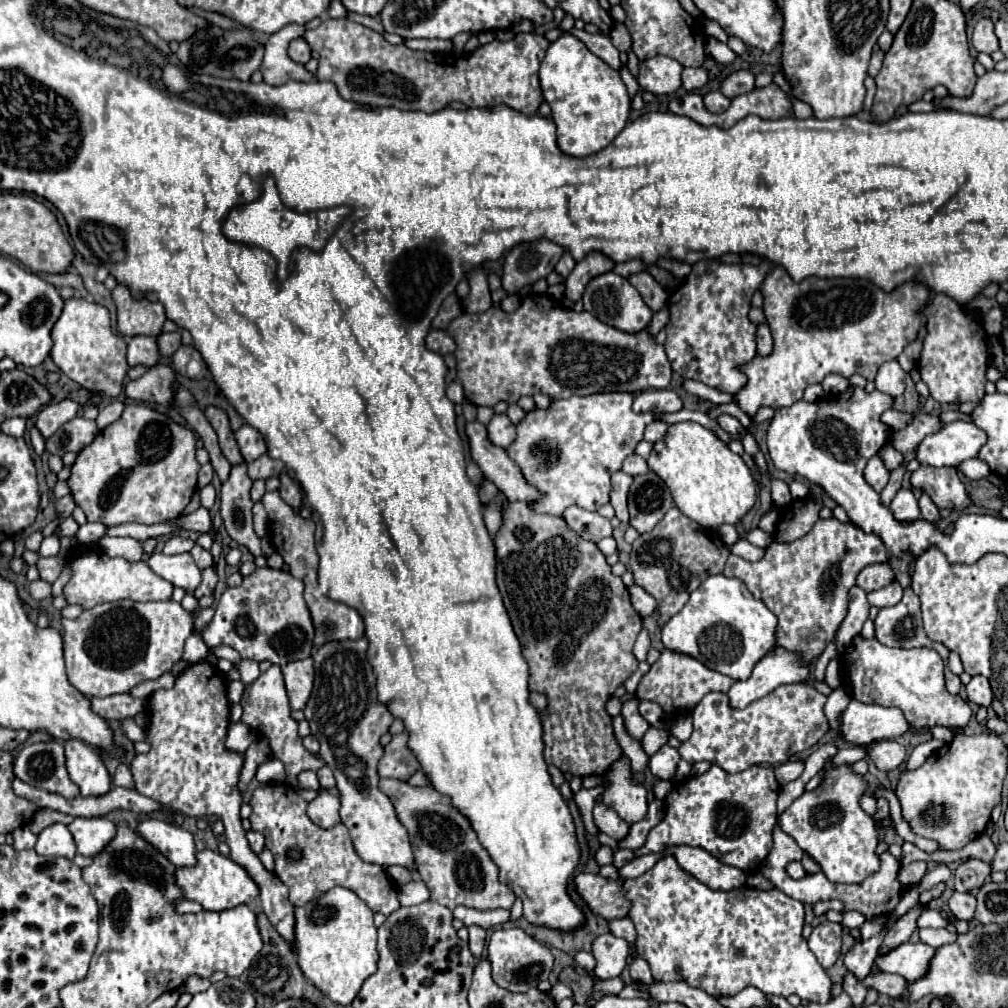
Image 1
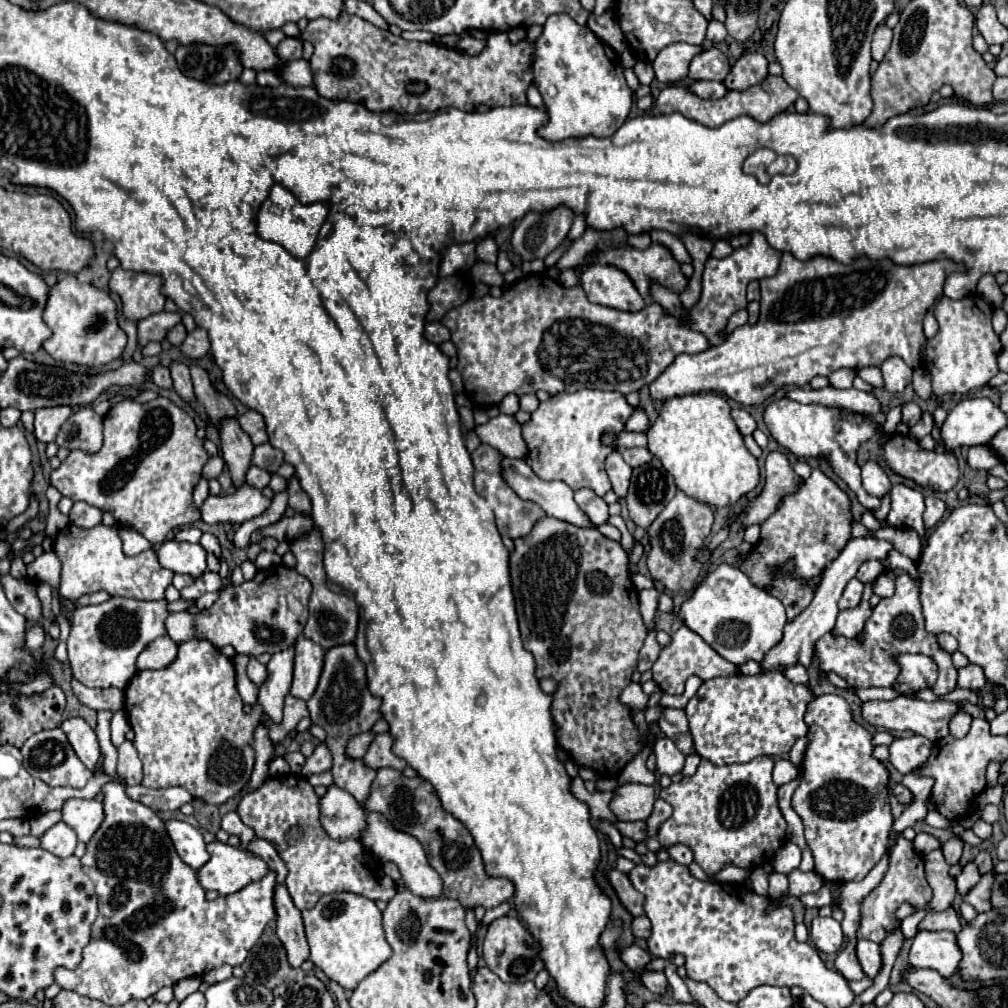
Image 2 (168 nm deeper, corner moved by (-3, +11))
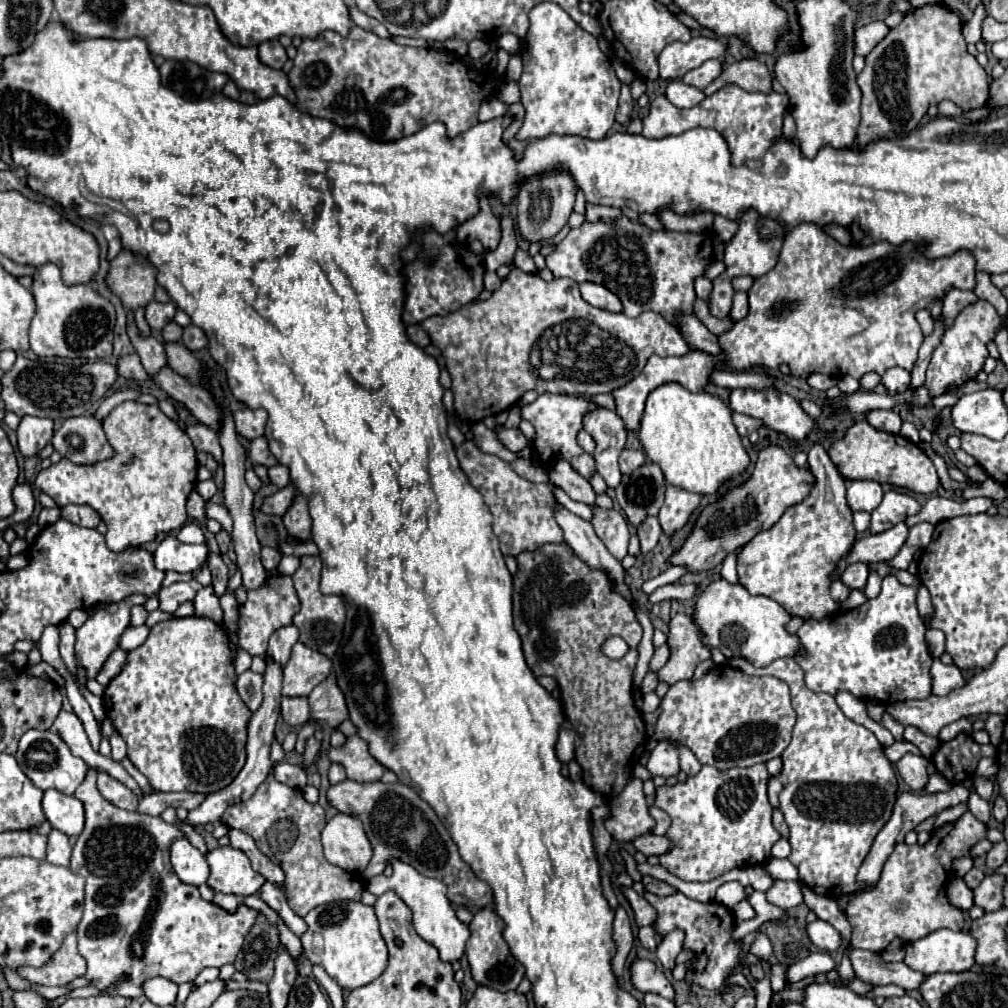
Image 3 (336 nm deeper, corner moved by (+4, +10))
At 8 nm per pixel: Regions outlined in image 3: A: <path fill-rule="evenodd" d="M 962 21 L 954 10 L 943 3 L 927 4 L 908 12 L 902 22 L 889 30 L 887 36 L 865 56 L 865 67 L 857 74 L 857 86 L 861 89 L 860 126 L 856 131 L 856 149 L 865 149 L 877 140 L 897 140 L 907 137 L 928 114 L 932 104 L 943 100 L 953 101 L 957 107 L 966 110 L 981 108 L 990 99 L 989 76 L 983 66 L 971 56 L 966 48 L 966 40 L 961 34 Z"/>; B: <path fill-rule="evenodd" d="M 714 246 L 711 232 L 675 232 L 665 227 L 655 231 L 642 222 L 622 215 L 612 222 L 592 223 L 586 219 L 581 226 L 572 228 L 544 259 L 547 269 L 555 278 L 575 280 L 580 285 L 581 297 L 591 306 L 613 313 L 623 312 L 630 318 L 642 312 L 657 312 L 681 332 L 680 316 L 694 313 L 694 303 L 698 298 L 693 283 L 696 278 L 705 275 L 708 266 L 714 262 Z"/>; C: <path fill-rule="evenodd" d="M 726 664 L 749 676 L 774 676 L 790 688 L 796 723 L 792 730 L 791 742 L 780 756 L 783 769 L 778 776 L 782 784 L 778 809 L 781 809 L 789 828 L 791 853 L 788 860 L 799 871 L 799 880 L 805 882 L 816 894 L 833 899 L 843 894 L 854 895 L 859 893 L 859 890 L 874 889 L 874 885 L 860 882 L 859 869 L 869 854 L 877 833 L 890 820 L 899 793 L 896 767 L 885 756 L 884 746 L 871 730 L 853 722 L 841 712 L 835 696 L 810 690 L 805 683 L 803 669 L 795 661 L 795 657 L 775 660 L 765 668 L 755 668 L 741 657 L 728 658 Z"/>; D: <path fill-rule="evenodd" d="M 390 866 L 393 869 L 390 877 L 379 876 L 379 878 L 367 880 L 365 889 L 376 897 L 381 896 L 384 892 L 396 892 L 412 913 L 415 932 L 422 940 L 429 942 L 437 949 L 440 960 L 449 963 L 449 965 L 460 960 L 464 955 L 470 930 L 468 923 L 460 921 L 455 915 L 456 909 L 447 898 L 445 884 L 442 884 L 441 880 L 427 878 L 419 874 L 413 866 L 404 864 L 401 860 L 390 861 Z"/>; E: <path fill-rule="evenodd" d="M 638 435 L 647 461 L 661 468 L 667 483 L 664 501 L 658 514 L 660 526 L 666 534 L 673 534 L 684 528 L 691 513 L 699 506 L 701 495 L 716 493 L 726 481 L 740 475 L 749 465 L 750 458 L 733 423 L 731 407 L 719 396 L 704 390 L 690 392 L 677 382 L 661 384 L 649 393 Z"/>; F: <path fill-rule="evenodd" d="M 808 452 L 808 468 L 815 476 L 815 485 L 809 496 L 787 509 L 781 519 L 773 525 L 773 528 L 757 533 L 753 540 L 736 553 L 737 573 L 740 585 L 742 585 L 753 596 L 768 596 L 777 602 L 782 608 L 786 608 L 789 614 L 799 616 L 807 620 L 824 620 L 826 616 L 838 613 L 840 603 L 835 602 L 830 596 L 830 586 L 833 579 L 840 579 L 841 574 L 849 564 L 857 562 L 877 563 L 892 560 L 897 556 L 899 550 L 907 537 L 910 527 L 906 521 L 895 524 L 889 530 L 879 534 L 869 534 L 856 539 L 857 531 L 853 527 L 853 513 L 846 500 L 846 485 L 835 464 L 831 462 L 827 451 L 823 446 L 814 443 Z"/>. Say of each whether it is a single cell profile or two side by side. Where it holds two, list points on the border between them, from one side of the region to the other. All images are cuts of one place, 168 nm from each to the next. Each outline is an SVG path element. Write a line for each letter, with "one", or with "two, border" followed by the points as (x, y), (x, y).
A: one
B: two, border (579, 284), (583, 281), (592, 281), (604, 285), (618, 299), (622, 306), (622, 311)
C: one
D: one
E: two, border (667, 484), (677, 485), (690, 491), (695, 491), (700, 495)
F: two, border (856, 539), (850, 550), (838, 563), (833, 572), (834, 578)

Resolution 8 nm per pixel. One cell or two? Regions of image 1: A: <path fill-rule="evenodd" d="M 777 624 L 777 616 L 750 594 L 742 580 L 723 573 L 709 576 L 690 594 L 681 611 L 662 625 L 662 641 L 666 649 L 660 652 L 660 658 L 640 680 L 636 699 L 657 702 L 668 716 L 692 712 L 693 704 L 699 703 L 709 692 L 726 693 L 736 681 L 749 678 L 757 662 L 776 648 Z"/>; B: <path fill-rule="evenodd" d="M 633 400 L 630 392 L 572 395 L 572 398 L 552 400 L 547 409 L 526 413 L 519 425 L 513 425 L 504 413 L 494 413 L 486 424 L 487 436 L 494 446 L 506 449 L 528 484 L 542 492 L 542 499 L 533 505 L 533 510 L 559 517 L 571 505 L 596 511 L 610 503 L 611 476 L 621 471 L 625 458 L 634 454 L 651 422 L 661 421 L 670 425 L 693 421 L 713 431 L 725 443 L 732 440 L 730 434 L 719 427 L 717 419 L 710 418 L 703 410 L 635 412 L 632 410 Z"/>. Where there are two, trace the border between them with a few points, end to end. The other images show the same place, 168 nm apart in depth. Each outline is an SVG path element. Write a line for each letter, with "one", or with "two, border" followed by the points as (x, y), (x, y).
A: two, border (666, 649), (692, 655), (711, 669), (728, 675), (735, 681)
B: two, border (516, 425), (515, 438), (508, 449)

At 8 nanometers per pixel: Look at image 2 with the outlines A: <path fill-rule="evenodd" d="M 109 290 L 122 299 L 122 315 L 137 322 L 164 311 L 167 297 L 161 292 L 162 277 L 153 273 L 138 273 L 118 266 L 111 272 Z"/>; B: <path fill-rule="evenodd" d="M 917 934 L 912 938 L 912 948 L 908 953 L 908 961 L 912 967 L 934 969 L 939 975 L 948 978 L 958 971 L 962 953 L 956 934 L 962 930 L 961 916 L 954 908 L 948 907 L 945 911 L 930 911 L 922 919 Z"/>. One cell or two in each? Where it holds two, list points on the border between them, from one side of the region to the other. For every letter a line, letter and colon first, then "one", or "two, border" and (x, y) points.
A: one
B: two, border (919, 931), (950, 930), (955, 934)

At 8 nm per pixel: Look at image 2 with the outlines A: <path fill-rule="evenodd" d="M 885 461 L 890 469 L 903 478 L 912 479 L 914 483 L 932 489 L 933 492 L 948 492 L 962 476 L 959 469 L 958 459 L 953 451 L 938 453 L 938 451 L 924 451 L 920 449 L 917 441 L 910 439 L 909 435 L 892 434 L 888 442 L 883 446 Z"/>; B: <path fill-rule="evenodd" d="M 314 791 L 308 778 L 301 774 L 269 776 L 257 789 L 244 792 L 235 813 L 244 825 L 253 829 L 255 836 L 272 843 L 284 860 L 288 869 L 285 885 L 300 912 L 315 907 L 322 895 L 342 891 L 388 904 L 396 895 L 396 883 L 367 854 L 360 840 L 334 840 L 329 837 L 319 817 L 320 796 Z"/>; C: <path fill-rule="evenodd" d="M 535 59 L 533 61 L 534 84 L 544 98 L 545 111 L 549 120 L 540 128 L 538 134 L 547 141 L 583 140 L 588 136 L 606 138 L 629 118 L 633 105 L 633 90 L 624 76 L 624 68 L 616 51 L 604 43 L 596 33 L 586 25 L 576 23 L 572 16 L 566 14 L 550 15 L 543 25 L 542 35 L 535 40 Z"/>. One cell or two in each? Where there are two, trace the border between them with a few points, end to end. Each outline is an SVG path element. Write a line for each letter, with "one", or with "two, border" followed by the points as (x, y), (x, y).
A: one
B: one
C: one

